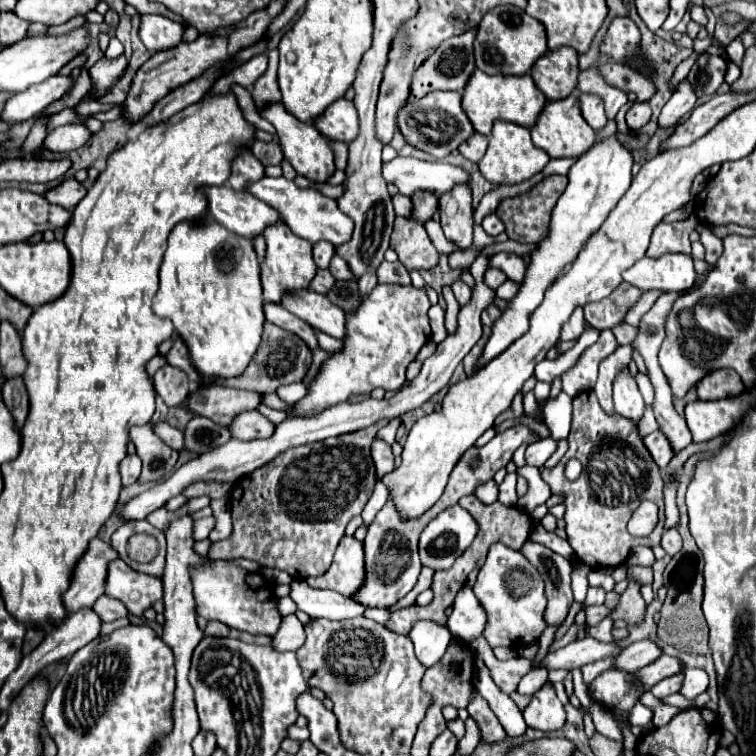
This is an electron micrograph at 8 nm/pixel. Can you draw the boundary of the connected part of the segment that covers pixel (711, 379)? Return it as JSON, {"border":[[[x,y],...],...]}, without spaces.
{"border":[[[714,369],[696,383],[698,399],[704,401],[734,397],[740,395],[742,391],[744,391],[744,383],[734,369]]]}

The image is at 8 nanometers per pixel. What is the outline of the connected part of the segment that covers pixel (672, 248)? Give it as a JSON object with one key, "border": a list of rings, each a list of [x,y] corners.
{"border":[[[690,217],[686,221],[680,223],[658,223],[654,227],[652,233],[652,243],[648,249],[648,257],[660,257],[664,253],[684,253],[684,255],[692,255],[692,247],[690,247],[690,231],[694,231],[694,227],[698,225],[696,217]]]}

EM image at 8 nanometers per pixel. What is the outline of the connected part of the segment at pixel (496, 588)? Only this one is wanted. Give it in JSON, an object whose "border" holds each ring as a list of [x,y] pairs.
{"border":[[[492,545],[488,551],[486,563],[480,569],[478,581],[474,585],[474,593],[486,609],[488,623],[484,629],[484,637],[490,647],[524,647],[540,637],[546,629],[544,625],[544,583],[538,571],[528,563],[526,557],[520,557],[520,551],[512,551],[506,545]]]}

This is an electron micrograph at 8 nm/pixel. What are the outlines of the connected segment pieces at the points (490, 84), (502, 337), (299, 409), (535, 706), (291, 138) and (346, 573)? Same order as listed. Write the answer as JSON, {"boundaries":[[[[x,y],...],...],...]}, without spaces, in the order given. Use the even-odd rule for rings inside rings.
{"boundaries":[[[[476,69],[470,75],[464,95],[462,95],[462,109],[466,111],[472,127],[486,137],[490,135],[492,123],[496,119],[506,119],[506,121],[512,121],[512,123],[518,123],[530,129],[536,123],[544,105],[546,105],[546,97],[534,85],[530,73],[526,75],[488,75]]],[[[616,137],[600,141],[572,165],[568,173],[568,187],[552,209],[548,235],[538,243],[538,249],[530,253],[530,263],[526,267],[524,281],[520,283],[518,293],[508,301],[508,305],[500,311],[500,317],[492,323],[492,333],[482,349],[476,369],[484,367],[488,361],[498,357],[504,349],[508,349],[510,343],[514,343],[520,335],[528,331],[528,317],[540,305],[544,291],[556,281],[558,275],[562,275],[568,269],[568,265],[574,263],[582,245],[592,233],[596,233],[596,229],[600,229],[616,201],[620,201],[624,191],[628,189],[632,181],[630,169],[632,155],[620,145]]],[[[378,285],[364,299],[364,305],[346,321],[346,339],[342,351],[334,353],[316,375],[308,389],[308,395],[294,403],[294,413],[288,417],[310,417],[328,409],[340,401],[352,397],[370,395],[372,389],[382,387],[384,391],[398,391],[406,383],[406,367],[414,361],[420,347],[430,339],[428,325],[430,301],[426,289],[416,289],[412,285]]],[[[546,683],[532,699],[532,703],[524,709],[524,721],[528,727],[538,731],[556,731],[566,723],[564,705],[558,701],[550,683]]],[[[274,103],[268,109],[262,111],[262,117],[266,117],[278,131],[278,137],[282,141],[282,153],[284,157],[292,163],[292,167],[296,169],[298,175],[314,181],[314,183],[326,183],[330,179],[330,175],[336,171],[334,167],[334,153],[330,147],[330,141],[326,137],[322,137],[322,133],[314,127],[308,125],[304,121],[298,121],[296,117],[292,117],[282,103]]],[[[342,537],[330,569],[322,577],[308,577],[306,583],[314,589],[334,589],[334,591],[350,597],[360,587],[362,579],[364,579],[364,549],[362,549],[362,543],[358,543],[354,537]]]]}

